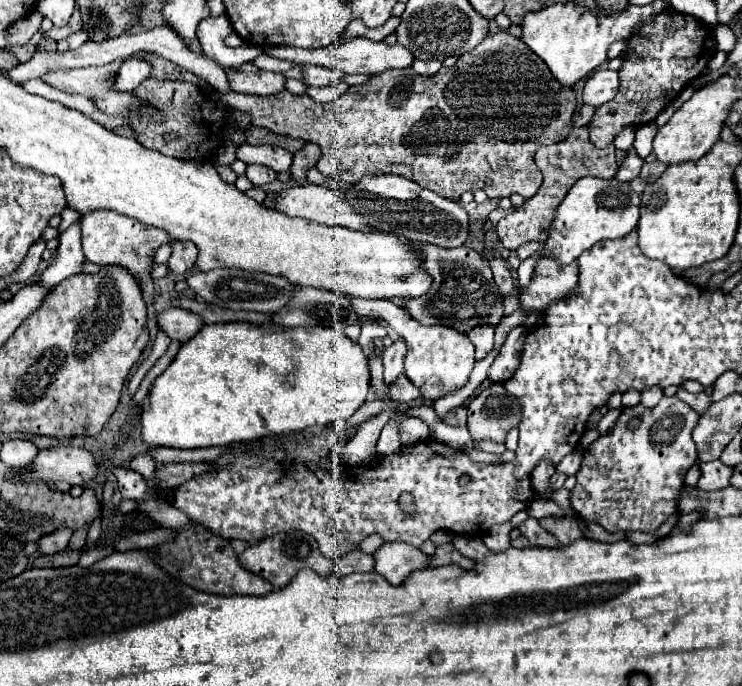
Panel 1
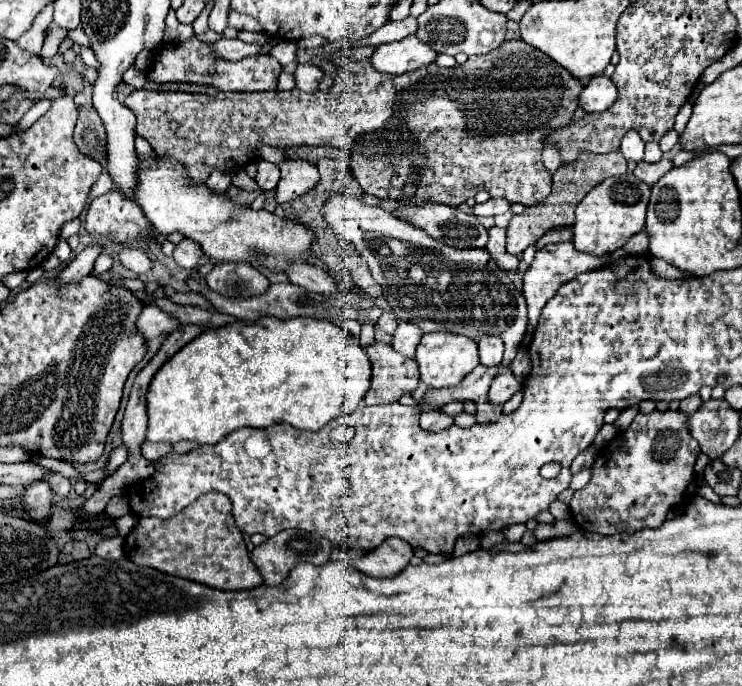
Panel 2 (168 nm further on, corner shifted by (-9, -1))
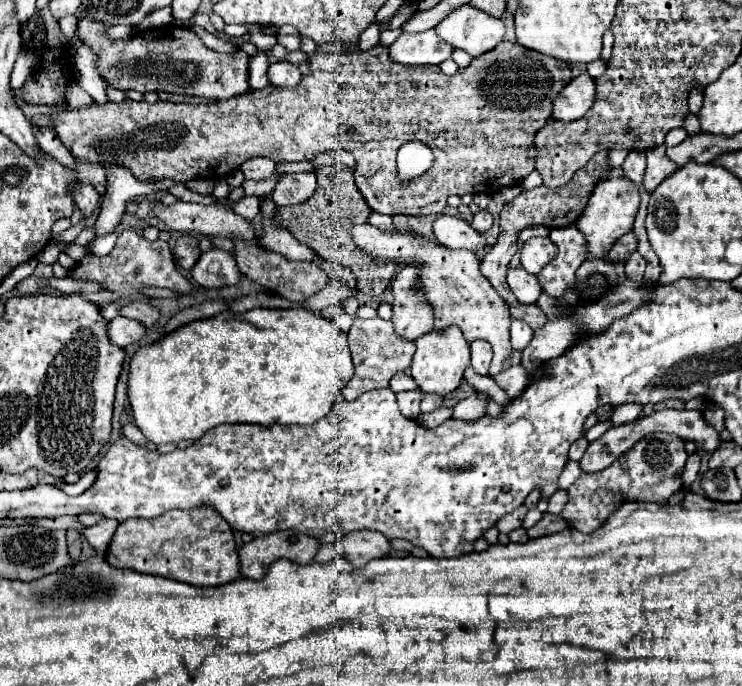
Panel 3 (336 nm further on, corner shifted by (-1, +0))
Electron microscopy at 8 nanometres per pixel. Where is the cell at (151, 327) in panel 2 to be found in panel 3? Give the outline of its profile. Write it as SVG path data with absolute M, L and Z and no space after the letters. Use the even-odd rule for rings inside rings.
M116 317L108 323L108 339L112 339L112 345L126 347L130 343L136 343L144 337L144 327L128 317Z

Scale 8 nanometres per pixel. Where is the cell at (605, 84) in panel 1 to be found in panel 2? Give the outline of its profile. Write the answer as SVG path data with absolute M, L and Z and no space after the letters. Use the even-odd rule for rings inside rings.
M600 74L594 76L582 90L580 108L584 108L586 112L604 112L616 102L616 98L618 98L616 84L610 82L608 76Z

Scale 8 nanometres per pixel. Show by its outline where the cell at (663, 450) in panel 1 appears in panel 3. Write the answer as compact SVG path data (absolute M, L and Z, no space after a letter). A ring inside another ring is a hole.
M640 439L626 455L624 465L620 461L614 461L608 469L600 473L582 475L572 483L568 493L568 503L562 509L562 517L570 523L570 527L592 533L598 529L610 513L618 507L622 501L654 501L654 503L668 503L668 499L682 487L682 469L688 459L684 441L674 439L670 443L652 443L648 439Z

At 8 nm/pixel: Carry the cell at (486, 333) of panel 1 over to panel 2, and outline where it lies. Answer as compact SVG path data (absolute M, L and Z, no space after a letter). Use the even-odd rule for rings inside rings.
M482 336L478 340L478 348L480 348L480 362L484 366L496 366L502 362L504 342L500 336Z

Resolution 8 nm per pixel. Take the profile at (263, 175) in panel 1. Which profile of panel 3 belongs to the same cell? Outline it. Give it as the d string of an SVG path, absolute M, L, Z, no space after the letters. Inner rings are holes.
M252 157L248 161L244 161L244 165L240 167L240 171L244 173L246 179L266 179L270 175L276 173L276 163L272 159L266 157Z

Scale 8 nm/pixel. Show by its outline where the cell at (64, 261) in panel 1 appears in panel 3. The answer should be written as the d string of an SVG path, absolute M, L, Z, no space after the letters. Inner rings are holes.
M108 233L108 237L96 237L90 243L90 249L94 255L108 255L116 245L116 233Z

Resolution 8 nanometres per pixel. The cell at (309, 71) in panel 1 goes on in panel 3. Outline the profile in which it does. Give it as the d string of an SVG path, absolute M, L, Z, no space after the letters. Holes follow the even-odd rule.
M276 61L276 63L270 63L268 67L268 79L276 87L296 87L302 79L302 73L298 71L296 65L288 61Z

